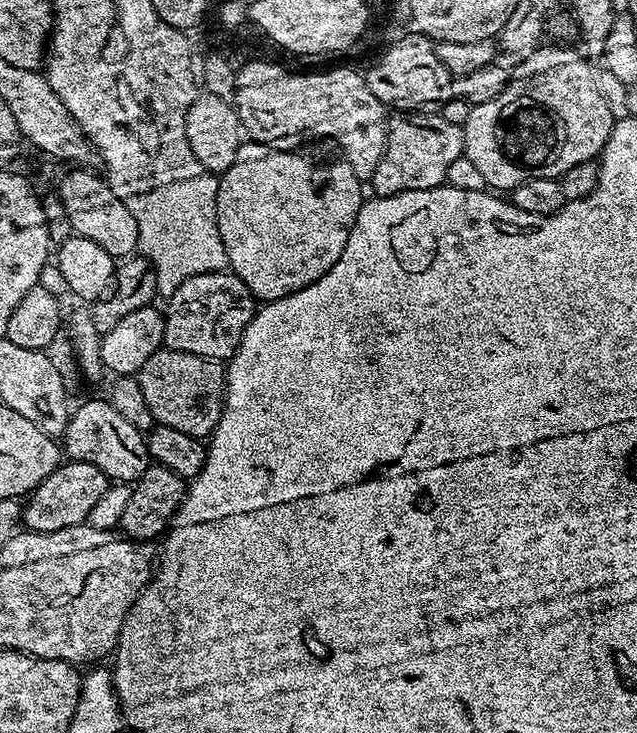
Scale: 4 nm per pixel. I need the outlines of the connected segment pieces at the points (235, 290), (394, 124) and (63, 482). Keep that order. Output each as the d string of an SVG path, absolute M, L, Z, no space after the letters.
M231 270L207 272L206 274L198 274L194 278L186 278L186 282L182 282L182 286L178 286L178 290L174 290L174 294L167 297L166 304L168 304L168 308L163 309L163 347L186 354L198 354L202 358L221 362L231 360L234 353L240 349L242 334L252 321L252 313L258 307L258 301L246 286L246 282L242 282L242 278L238 278Z
M438 114L389 115L386 146L378 170L372 175L370 188L376 196L439 188L447 181L450 166L463 155L464 129L446 122L446 118Z
M68 460L61 463L23 501L23 527L30 532L53 532L85 523L92 507L106 494L109 483L108 476L102 474L98 466L90 466L90 462Z

